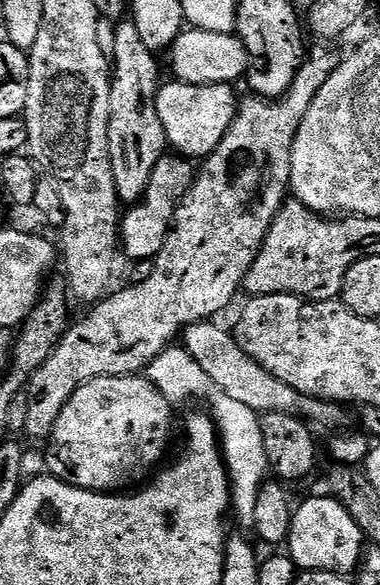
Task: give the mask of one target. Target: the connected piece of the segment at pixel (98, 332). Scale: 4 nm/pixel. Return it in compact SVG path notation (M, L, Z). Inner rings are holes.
M316 45L307 52L304 64L300 66L294 85L278 101L259 97L241 98L236 108L236 116L222 137L219 145L203 160L204 168L199 168L195 182L185 197L176 206L170 222L170 230L164 236L162 249L154 258L154 273L141 283L133 282L132 287L121 291L113 290L91 308L85 319L69 326L68 332L60 339L60 344L42 361L42 365L32 374L26 388L26 429L23 434L32 439L47 441L54 433L58 413L74 397L82 385L102 377L118 377L143 372L165 351L177 342L184 328L195 323L212 321L219 311L224 311L232 303L236 294L241 294L246 273L258 257L268 236L274 217L280 212L290 191L290 161L294 137L322 85L330 81L330 73L338 69L342 58L332 45Z

